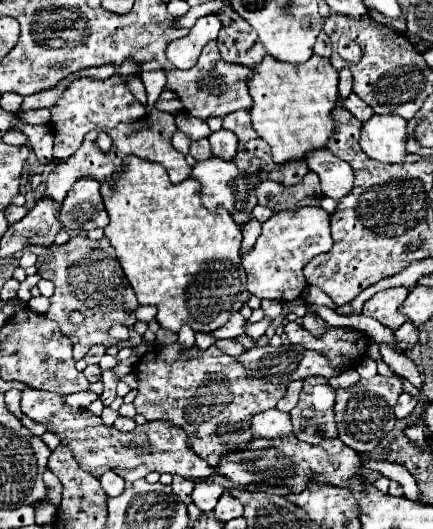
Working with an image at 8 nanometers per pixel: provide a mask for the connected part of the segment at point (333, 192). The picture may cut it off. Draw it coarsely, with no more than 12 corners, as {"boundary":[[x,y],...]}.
{"boundary":[[311,153],[307,165],[319,175],[325,197],[351,193],[353,169],[343,159]]}

